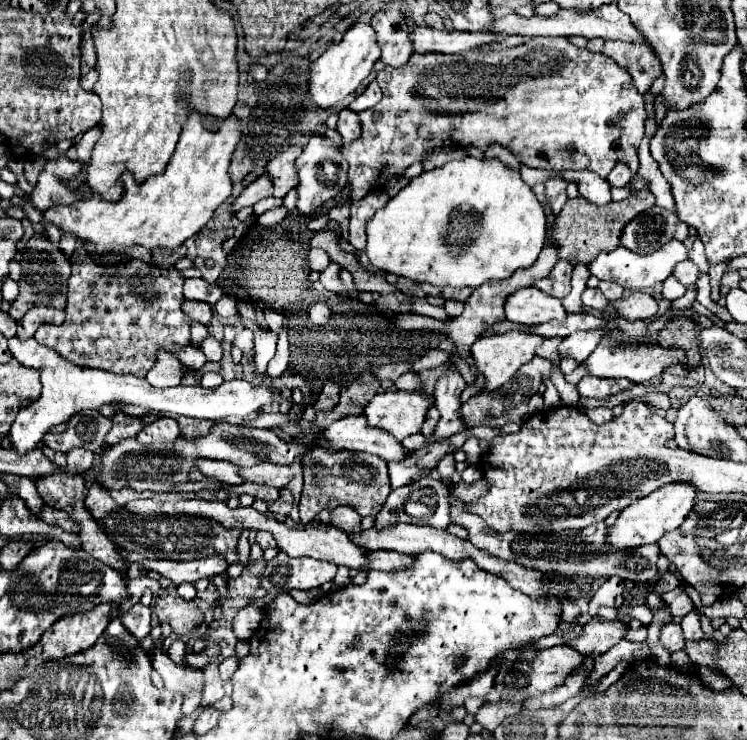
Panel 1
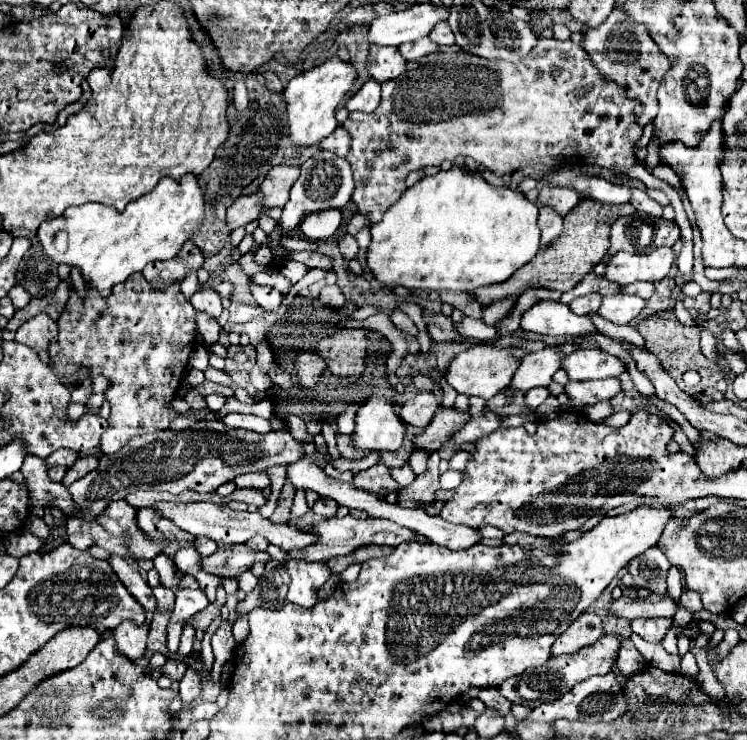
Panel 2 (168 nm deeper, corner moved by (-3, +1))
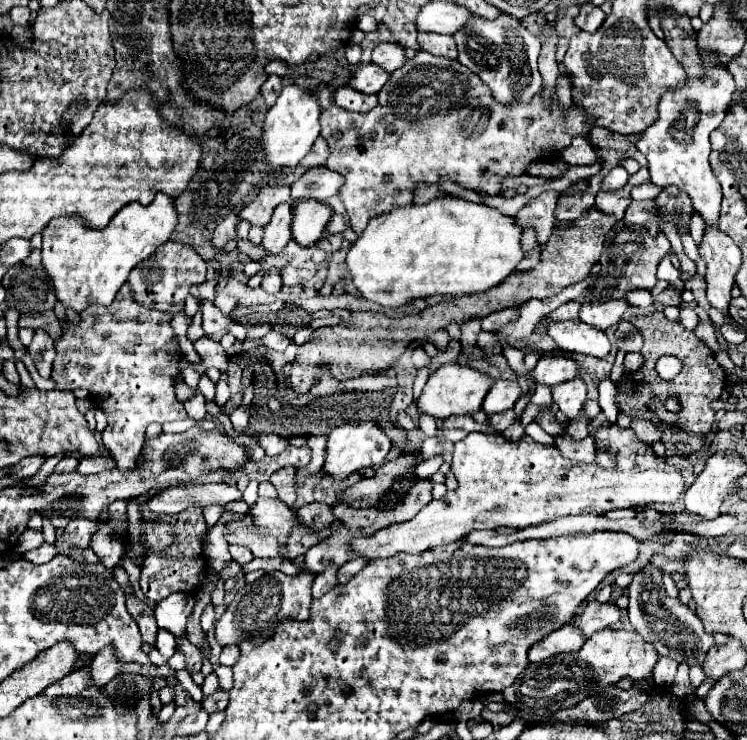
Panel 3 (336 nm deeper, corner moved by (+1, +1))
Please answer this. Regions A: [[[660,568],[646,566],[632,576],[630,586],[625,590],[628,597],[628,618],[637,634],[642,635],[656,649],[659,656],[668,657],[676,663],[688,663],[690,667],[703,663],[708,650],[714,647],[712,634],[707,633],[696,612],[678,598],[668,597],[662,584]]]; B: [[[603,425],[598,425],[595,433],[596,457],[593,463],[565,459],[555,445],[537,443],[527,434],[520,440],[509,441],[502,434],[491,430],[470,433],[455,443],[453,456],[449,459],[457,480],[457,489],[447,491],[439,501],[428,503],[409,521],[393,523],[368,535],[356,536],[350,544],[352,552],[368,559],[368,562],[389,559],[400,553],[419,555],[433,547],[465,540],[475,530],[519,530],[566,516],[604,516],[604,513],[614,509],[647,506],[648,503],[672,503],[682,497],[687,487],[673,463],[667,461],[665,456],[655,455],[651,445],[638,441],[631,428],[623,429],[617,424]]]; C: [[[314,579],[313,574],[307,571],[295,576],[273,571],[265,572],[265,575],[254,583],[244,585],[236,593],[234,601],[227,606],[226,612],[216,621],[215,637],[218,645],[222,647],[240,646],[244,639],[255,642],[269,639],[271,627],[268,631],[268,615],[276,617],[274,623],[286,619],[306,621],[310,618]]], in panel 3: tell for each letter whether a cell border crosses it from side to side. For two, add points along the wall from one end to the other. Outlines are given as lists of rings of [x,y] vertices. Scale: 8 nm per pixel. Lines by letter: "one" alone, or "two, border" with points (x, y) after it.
A: one
B: one
C: one

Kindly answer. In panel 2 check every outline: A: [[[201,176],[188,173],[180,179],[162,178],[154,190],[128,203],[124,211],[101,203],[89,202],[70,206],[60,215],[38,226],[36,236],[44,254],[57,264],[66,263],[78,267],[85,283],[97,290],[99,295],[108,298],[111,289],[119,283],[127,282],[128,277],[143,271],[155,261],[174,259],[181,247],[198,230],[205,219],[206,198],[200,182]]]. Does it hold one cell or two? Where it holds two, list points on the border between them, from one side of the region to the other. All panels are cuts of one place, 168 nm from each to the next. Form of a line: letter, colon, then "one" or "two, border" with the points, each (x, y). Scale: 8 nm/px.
A: one

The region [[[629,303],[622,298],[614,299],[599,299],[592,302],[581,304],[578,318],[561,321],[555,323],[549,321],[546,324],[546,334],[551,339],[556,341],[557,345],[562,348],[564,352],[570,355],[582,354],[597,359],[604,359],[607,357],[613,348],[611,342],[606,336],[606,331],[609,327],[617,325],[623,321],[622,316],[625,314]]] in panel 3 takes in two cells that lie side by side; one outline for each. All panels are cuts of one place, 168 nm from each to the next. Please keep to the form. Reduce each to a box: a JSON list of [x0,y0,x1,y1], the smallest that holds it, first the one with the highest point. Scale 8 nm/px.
[[578,298,629,331],[546,318,613,359]]

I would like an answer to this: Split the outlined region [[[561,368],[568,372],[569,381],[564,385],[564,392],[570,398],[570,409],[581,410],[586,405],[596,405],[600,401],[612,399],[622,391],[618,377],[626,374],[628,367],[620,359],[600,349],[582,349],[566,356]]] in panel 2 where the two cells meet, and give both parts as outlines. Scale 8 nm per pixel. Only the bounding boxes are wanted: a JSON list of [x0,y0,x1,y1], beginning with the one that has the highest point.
[[561,349,628,381],[564,377,622,410]]

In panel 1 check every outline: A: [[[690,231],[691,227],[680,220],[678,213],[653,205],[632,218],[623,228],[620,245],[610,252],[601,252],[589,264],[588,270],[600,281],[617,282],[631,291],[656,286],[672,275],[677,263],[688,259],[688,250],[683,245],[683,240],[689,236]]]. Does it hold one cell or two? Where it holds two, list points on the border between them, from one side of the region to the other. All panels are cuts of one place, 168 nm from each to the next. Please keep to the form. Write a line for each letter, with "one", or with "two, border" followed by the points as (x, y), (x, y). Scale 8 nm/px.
A: two, border (682, 242), (678, 239), (671, 239), (654, 251), (646, 254), (632, 251), (620, 245)

